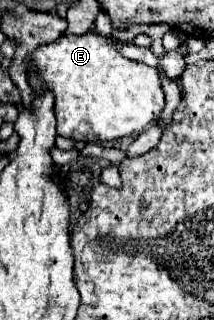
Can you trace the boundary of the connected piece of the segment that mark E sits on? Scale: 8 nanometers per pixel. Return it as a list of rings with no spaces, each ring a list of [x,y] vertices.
[[[89,31],[85,35],[61,35],[55,43],[47,43],[31,53],[33,63],[37,65],[39,79],[29,77],[33,89],[51,89],[55,93],[55,117],[57,117],[57,133],[61,137],[69,137],[75,141],[115,141],[127,137],[131,133],[141,133],[153,127],[165,107],[165,93],[161,87],[159,71],[155,67],[125,59],[113,47],[107,47],[105,37],[97,31]]]

